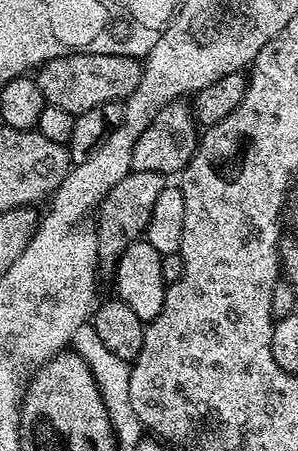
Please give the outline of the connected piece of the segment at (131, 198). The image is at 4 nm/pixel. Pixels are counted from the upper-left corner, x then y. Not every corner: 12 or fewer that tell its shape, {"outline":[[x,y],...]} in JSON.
{"outline":[[132,171],[105,195],[95,234],[102,272],[146,234],[169,188],[157,171]]}

